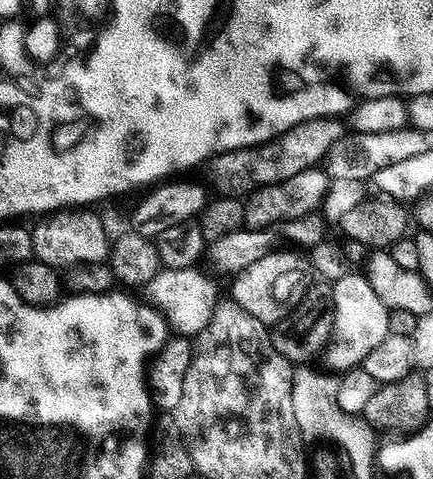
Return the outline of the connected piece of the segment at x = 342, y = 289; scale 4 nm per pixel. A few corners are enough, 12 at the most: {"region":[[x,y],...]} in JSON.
{"region":[[364,274],[332,280],[334,373],[360,368],[389,333]]}

